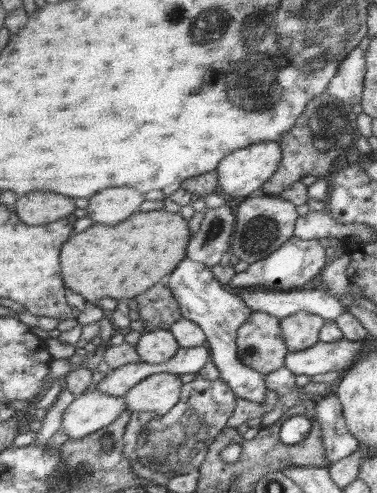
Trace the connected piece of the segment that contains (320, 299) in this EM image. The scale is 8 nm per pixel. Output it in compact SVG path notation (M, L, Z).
M305 287L292 291L242 289L237 295L252 310L270 313L279 319L306 311L335 321L343 312L349 312L332 292L320 288Z

